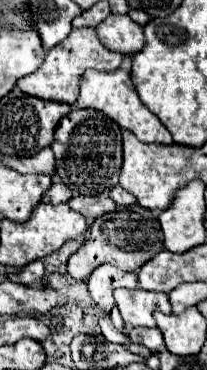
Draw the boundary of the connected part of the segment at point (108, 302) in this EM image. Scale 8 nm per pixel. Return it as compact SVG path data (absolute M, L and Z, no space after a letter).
M101 265L87 279L87 289L91 293L91 299L105 313L111 313L111 309L115 307L113 291L117 287L135 289L137 287L137 275L135 273L125 273L117 267L111 267L111 265Z

